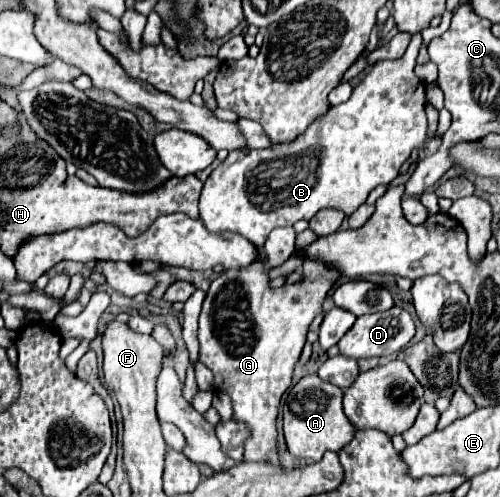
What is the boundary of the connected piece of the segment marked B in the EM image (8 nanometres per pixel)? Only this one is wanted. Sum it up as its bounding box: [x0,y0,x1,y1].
[200,34,442,246]

